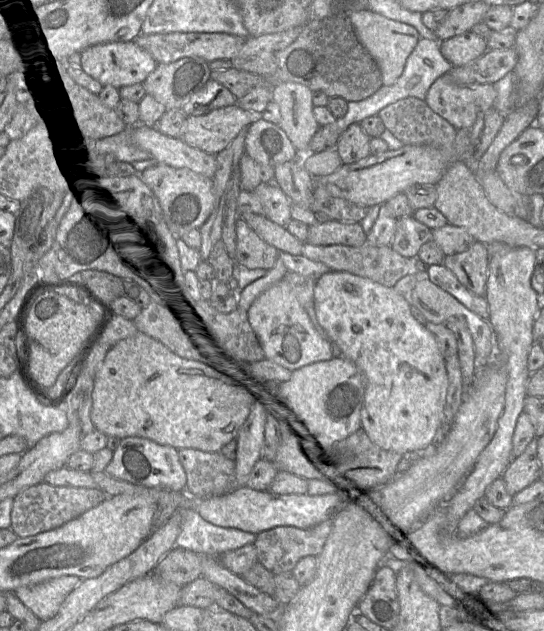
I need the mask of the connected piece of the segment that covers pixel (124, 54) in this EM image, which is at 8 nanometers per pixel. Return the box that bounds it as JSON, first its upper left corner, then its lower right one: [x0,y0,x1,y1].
[80,41,158,89]

